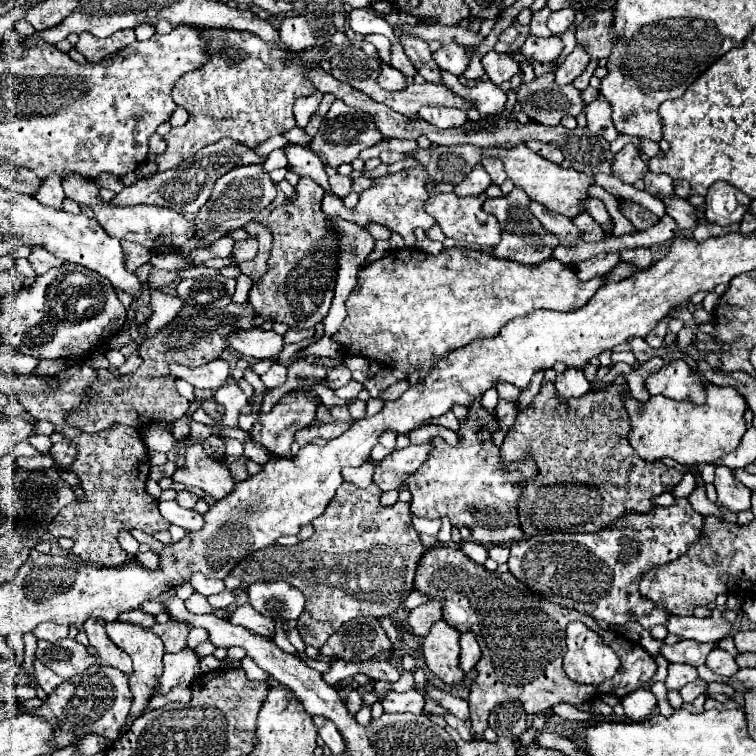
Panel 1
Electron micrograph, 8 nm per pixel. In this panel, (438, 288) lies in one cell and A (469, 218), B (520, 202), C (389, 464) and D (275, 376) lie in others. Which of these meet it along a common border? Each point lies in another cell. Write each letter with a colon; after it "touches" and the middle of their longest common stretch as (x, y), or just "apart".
A: touches (474, 247)
B: touches (518, 261)
C: apart
D: apart

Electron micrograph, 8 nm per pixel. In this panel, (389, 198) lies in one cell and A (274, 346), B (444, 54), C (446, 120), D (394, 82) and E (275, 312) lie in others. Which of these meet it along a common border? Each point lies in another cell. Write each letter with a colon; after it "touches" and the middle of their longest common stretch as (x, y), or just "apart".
A: apart
B: apart
C: apart
D: apart
E: touches (321, 206)

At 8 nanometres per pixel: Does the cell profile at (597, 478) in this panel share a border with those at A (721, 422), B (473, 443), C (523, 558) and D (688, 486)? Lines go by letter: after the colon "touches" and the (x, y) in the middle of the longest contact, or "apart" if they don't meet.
A: touches (630, 431)
B: touches (521, 487)
C: touches (594, 531)
D: touches (679, 482)

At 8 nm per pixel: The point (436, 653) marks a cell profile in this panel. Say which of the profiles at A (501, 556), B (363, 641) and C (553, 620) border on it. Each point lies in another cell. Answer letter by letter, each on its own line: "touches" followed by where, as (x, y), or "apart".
A: apart
B: apart
C: touches (451, 625)

